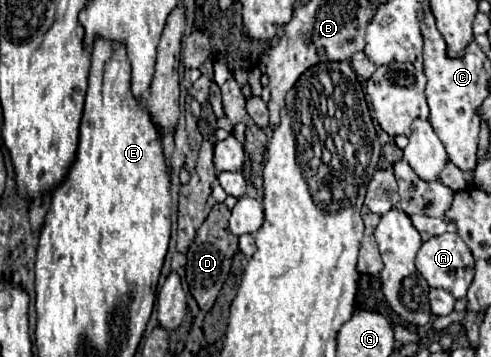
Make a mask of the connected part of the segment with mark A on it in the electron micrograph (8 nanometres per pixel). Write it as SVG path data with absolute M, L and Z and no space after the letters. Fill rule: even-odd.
M441 234L423 242L423 246L417 252L415 266L431 288L449 290L455 298L465 298L467 288L473 280L473 256L467 244L457 234Z

